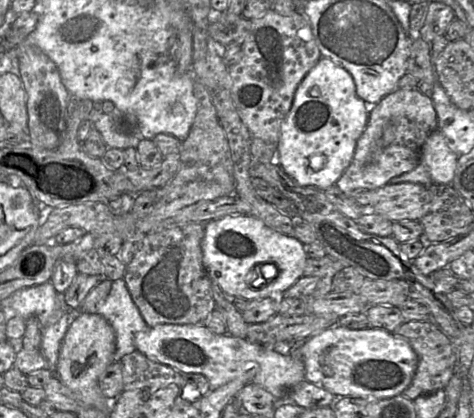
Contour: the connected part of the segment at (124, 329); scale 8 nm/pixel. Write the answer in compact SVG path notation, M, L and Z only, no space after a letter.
M123 278L112 282L111 290L98 307L97 314L103 316L112 326L116 347L114 362L136 350L134 338L148 328Z

